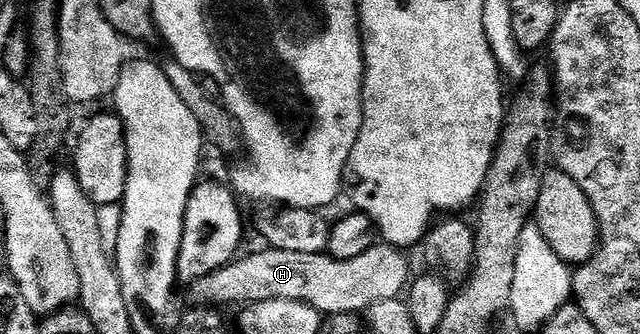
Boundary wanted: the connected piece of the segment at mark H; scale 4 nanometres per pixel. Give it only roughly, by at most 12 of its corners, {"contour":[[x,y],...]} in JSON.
{"contour":[[273,246],[189,285],[198,306],[295,300],[326,318],[397,301],[407,253]]}

